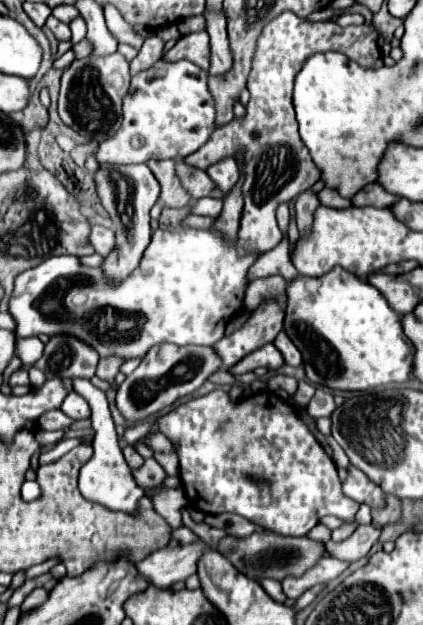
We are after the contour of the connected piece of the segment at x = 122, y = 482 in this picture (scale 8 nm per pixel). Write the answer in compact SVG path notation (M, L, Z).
M73 377L73 391L83 395L83 399L89 403L93 431L95 431L93 457L81 467L81 493L85 499L97 501L113 511L123 511L123 513L135 515L135 509L139 509L139 499L143 497L145 491L135 485L135 479L131 477L131 469L125 463L123 453L117 445L117 433L115 433L115 425L111 419L107 397L89 379L81 379L81 377Z

